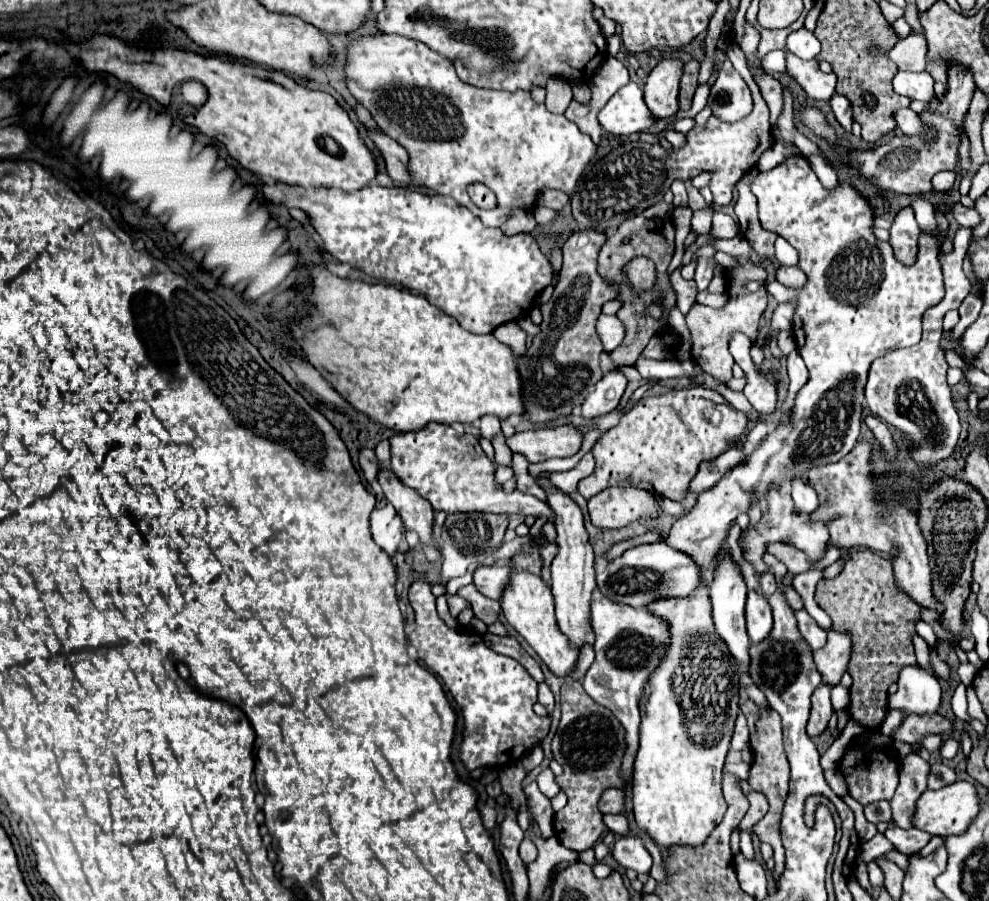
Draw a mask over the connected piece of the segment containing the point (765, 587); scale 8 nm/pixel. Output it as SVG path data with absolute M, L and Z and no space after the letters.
M765 574L759 578L759 592L763 596L771 596L771 592L775 592L775 576Z

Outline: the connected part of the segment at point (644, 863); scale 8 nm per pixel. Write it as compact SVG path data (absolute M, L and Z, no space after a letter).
M621 836L615 840L611 848L611 856L625 868L633 868L635 872L649 872L653 858L649 856L641 836Z

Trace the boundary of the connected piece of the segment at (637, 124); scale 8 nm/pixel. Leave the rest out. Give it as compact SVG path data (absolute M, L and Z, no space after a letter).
M635 82L619 88L599 112L599 124L607 134L623 136L643 132L653 126L651 112L643 102L643 92Z

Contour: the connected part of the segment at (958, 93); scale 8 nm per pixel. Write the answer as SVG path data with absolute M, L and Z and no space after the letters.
M949 62L947 64L947 90L945 96L939 100L931 100L931 106L923 112L919 112L921 122L925 128L935 130L933 140L925 140L923 136L907 136L907 134L897 134L885 144L877 146L875 150L865 150L865 152L853 152L851 154L851 166L859 168L861 174L869 180L873 180L879 188L883 190L893 190L909 196L919 196L931 192L931 178L941 172L941 170L955 170L957 168L957 150L961 144L961 126L965 120L965 114L969 110L973 98L973 74L959 66Z

